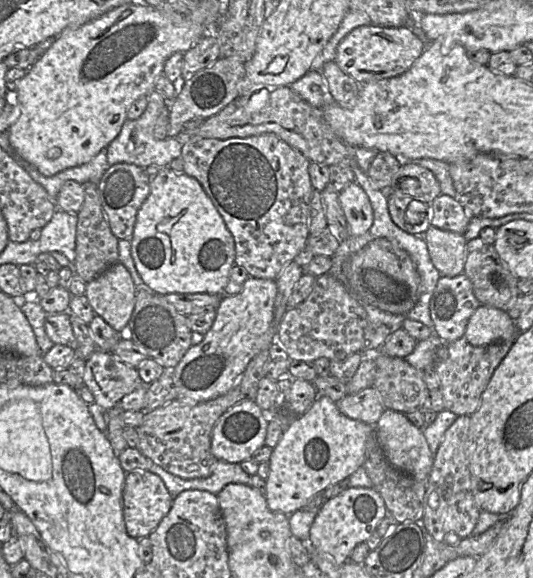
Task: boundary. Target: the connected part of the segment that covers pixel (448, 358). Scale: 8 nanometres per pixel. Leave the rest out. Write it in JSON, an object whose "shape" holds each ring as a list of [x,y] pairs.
{"shape":[[[463,336],[454,342],[444,343],[441,346],[434,368],[440,379],[439,390],[443,395],[446,410],[458,416],[471,416],[479,408],[484,390],[514,340],[515,338],[485,346],[473,346]]]}

